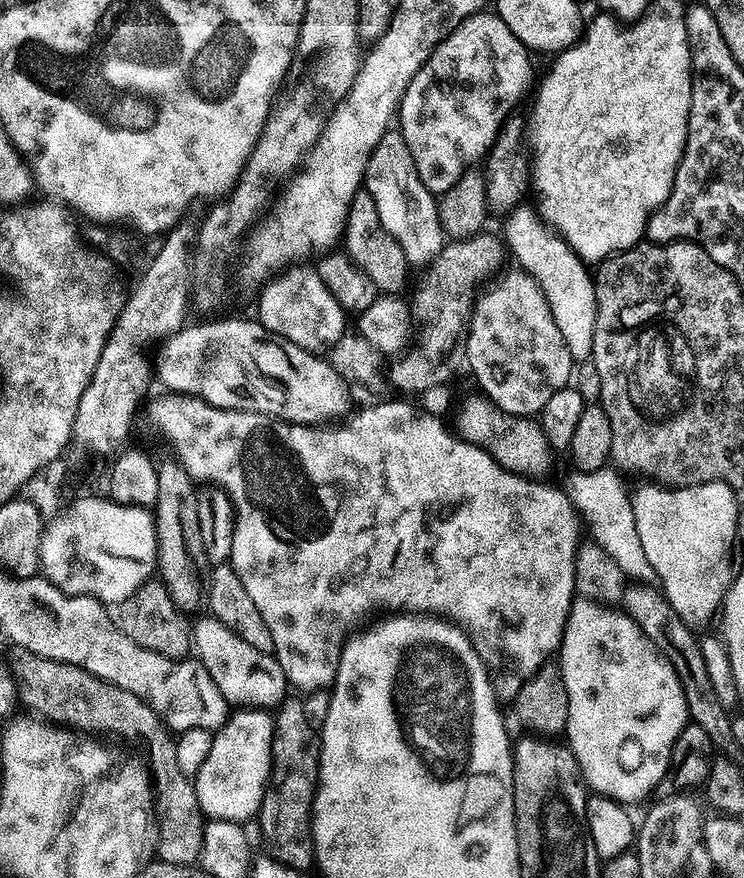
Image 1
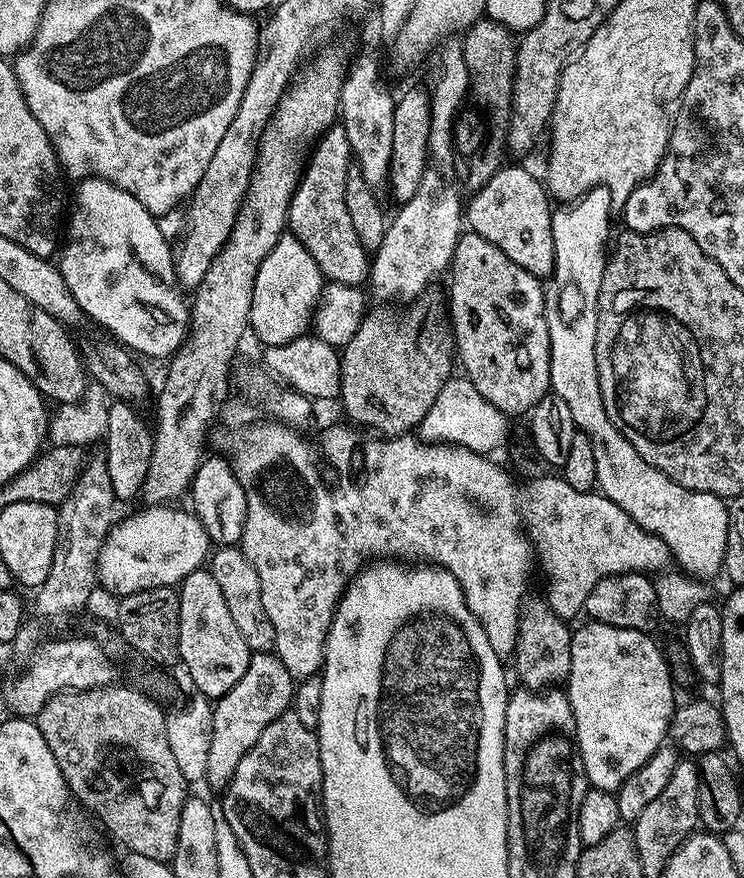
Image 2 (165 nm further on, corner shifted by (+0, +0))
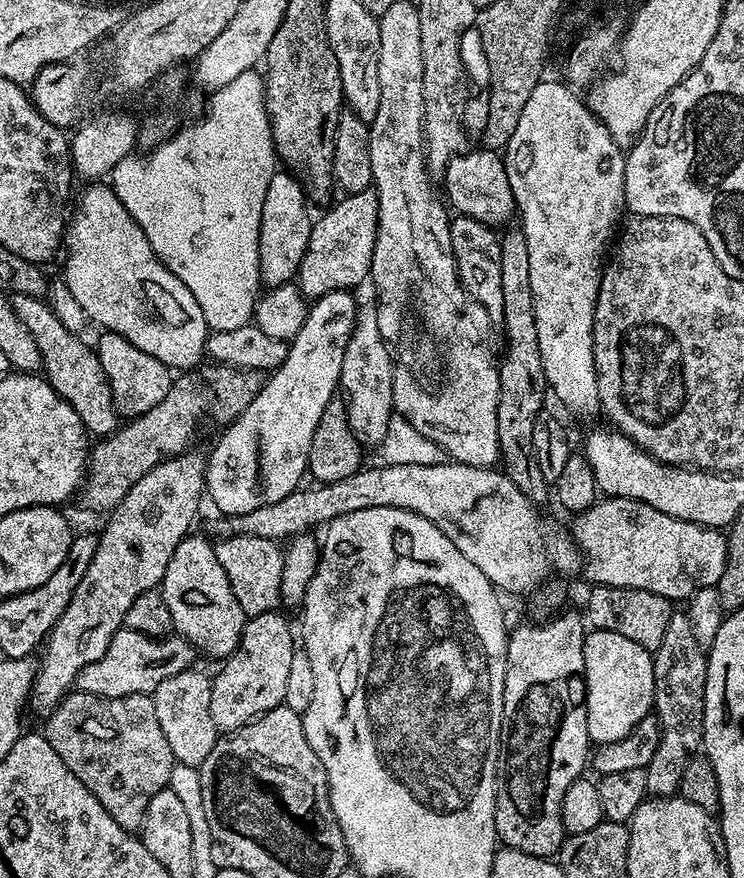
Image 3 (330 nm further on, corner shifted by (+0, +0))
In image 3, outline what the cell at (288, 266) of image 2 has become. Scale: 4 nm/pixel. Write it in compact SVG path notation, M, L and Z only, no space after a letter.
M277 170L270 178L270 186L266 186L266 202L262 202L260 279L265 285L287 284L299 273L314 223L308 207L310 201L299 179L291 171Z

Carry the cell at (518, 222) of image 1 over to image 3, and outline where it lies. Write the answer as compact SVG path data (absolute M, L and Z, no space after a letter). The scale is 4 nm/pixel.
M477 147L477 152L468 152L469 150L461 151L459 154L448 163L447 169L442 173L444 180L444 188L442 184L442 192L446 197L447 203L461 216L469 216L483 224L491 224L493 226L507 225L508 219L513 219L516 212L516 199L510 190L510 178L506 178L506 166L504 165L503 155L499 151Z

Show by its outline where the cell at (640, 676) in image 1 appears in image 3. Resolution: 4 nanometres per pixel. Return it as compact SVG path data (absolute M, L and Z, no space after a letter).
M601 628L589 631L584 638L584 686L588 705L588 739L599 746L618 742L635 730L640 722L649 719L655 702L655 678L653 653L638 646L638 642L630 642L622 634L614 634Z

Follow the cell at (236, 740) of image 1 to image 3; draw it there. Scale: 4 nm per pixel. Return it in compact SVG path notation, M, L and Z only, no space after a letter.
M275 611L249 617L239 646L219 665L220 673L211 677L210 718L221 733L231 734L283 705L294 645L292 628L280 615Z

